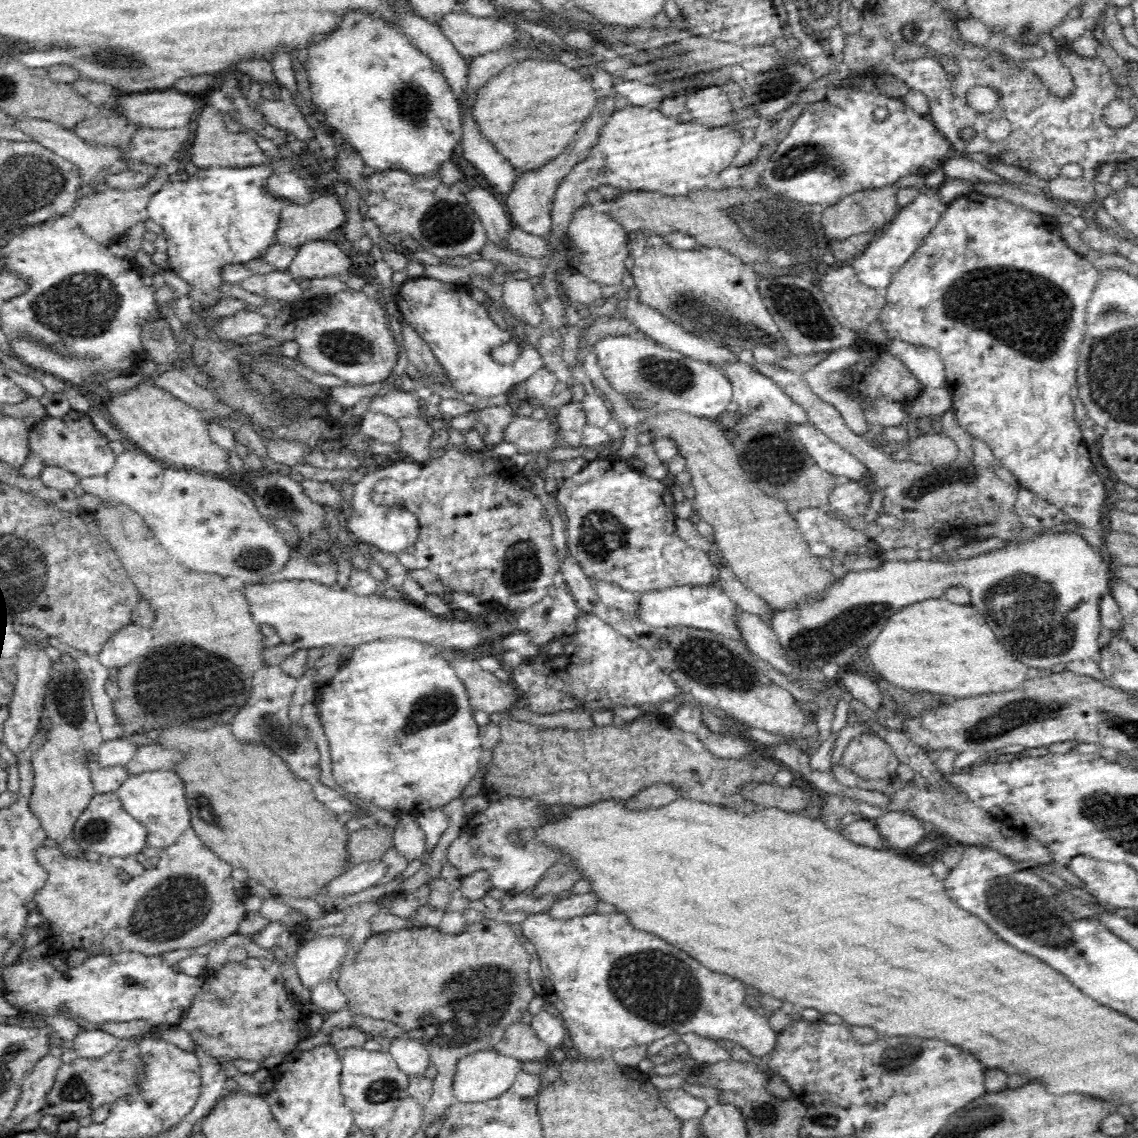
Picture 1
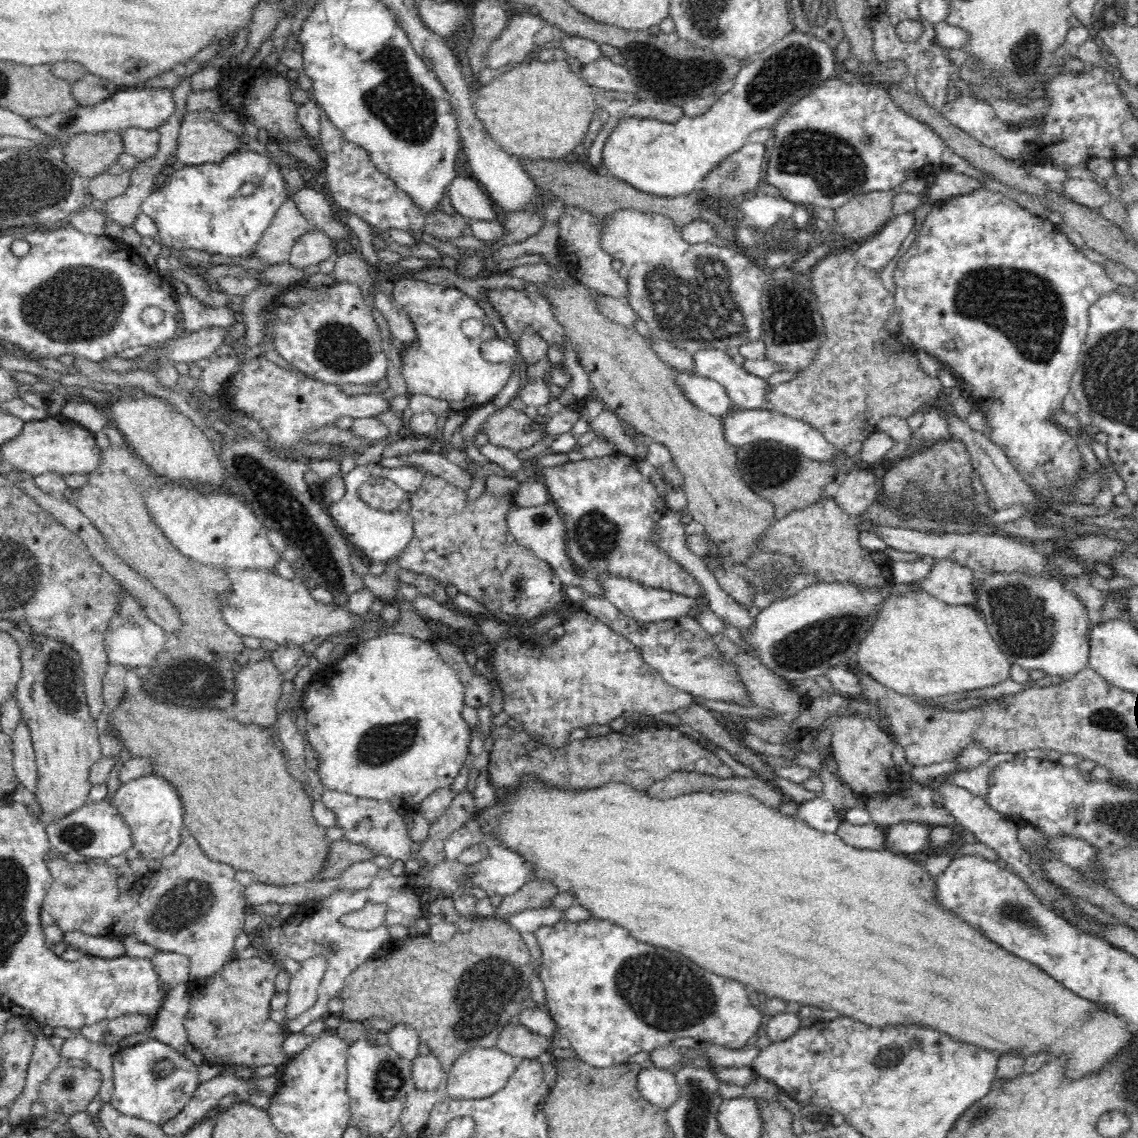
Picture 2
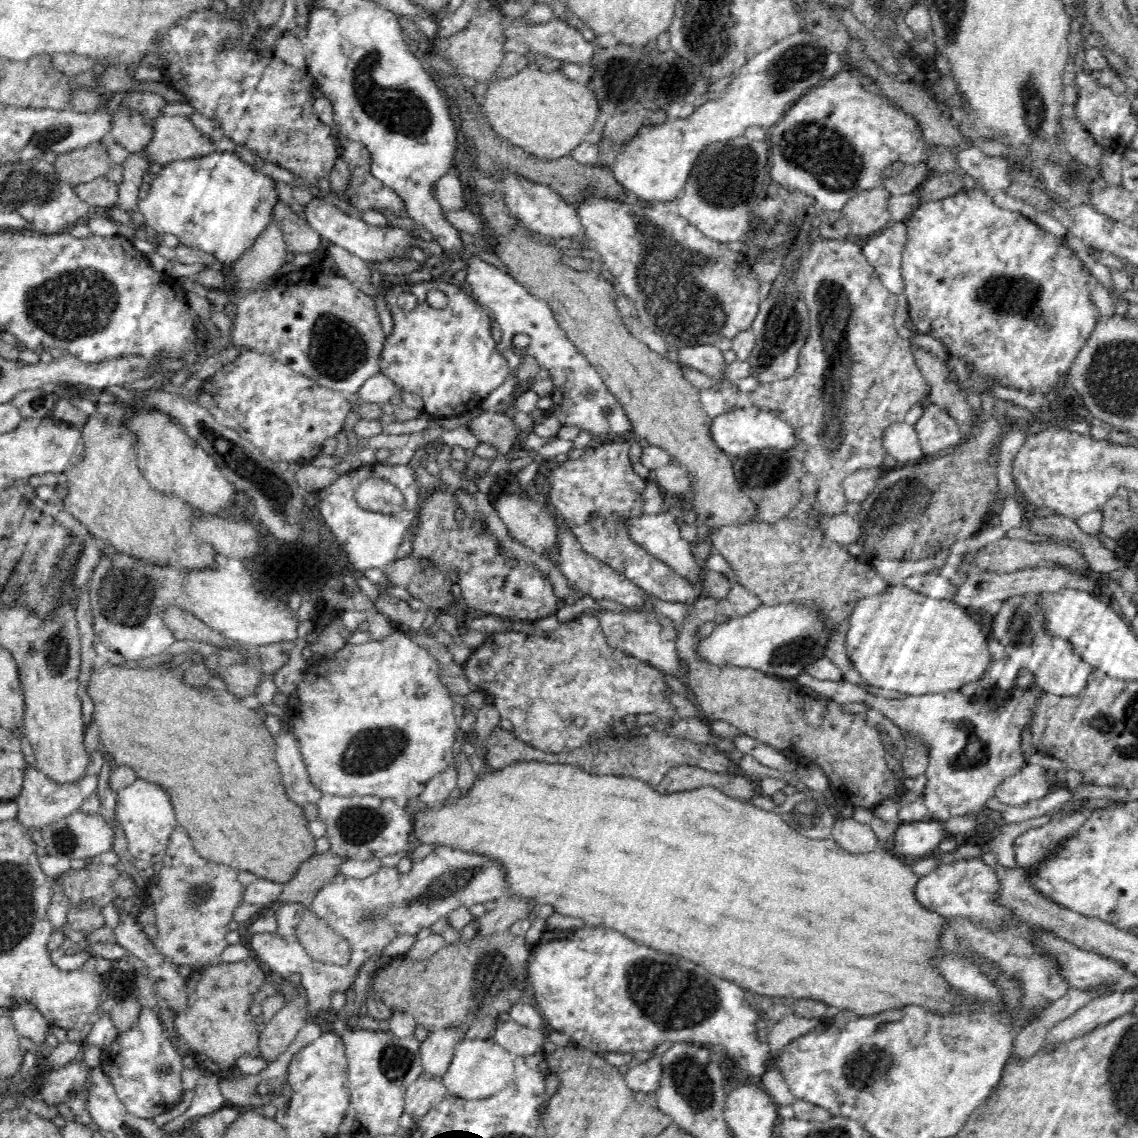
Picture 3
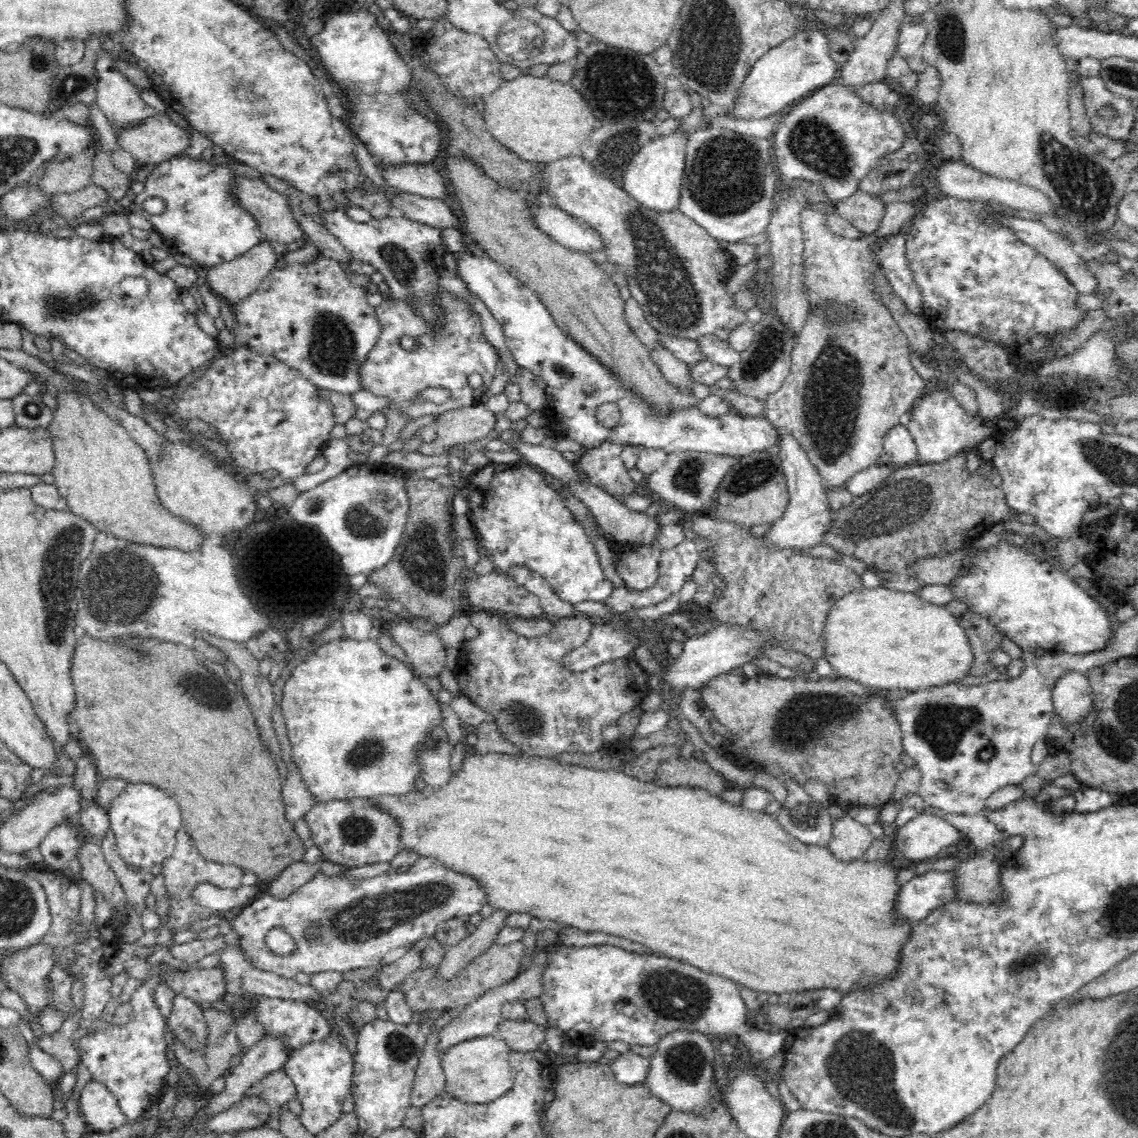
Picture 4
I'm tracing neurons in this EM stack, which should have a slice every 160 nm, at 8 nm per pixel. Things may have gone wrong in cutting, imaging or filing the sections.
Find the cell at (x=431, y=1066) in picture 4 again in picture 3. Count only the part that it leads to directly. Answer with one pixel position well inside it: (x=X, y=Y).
(x=425, y=1093)

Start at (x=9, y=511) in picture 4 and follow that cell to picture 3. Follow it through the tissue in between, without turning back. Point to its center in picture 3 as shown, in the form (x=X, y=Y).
(x=48, y=652)

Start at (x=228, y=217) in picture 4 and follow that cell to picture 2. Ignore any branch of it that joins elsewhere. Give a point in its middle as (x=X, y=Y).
(x=223, y=209)

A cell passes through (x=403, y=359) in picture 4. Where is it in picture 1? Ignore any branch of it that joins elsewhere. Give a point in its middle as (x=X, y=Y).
(x=463, y=334)

